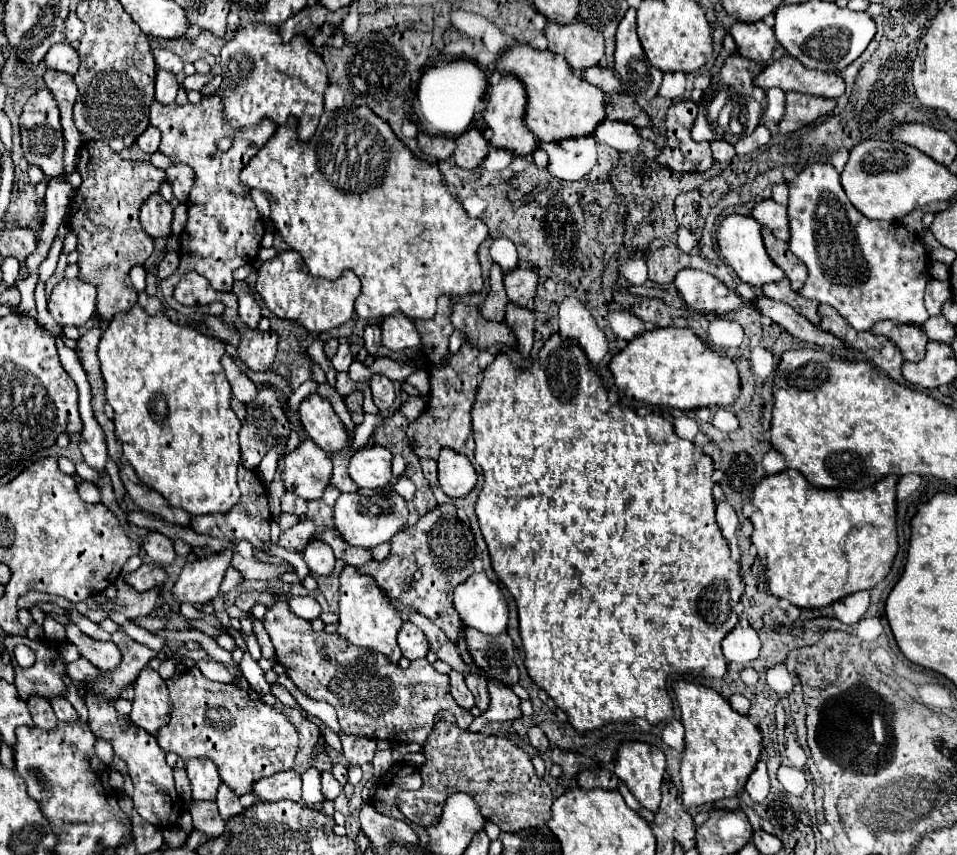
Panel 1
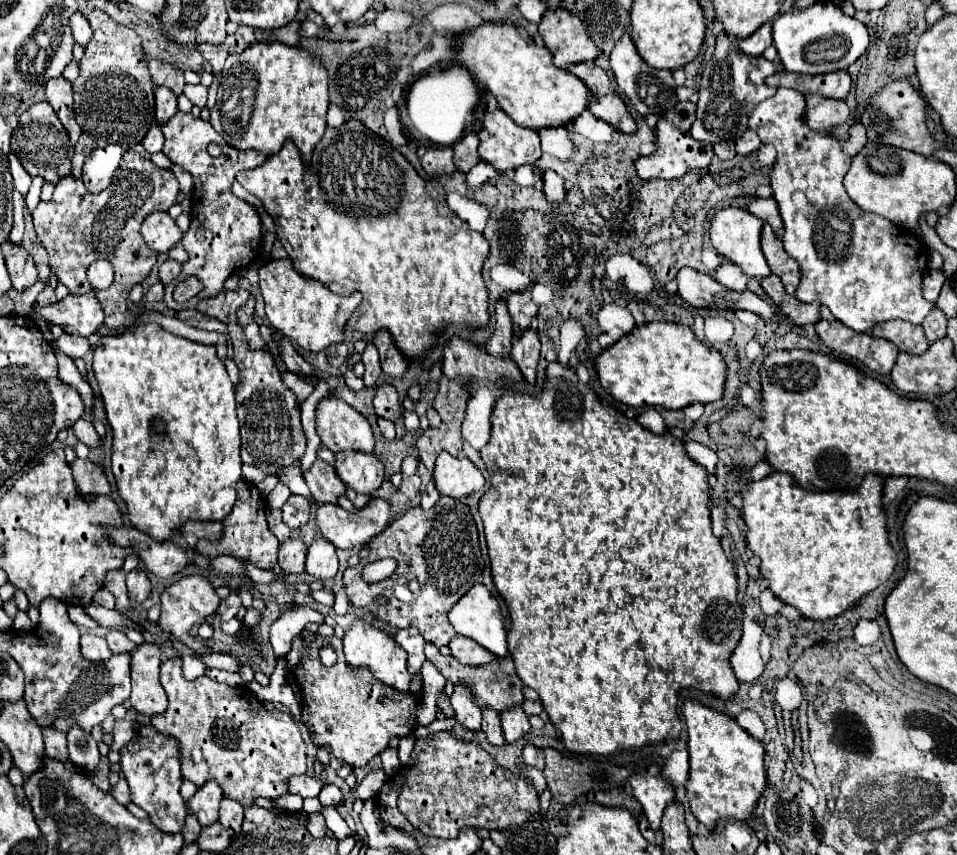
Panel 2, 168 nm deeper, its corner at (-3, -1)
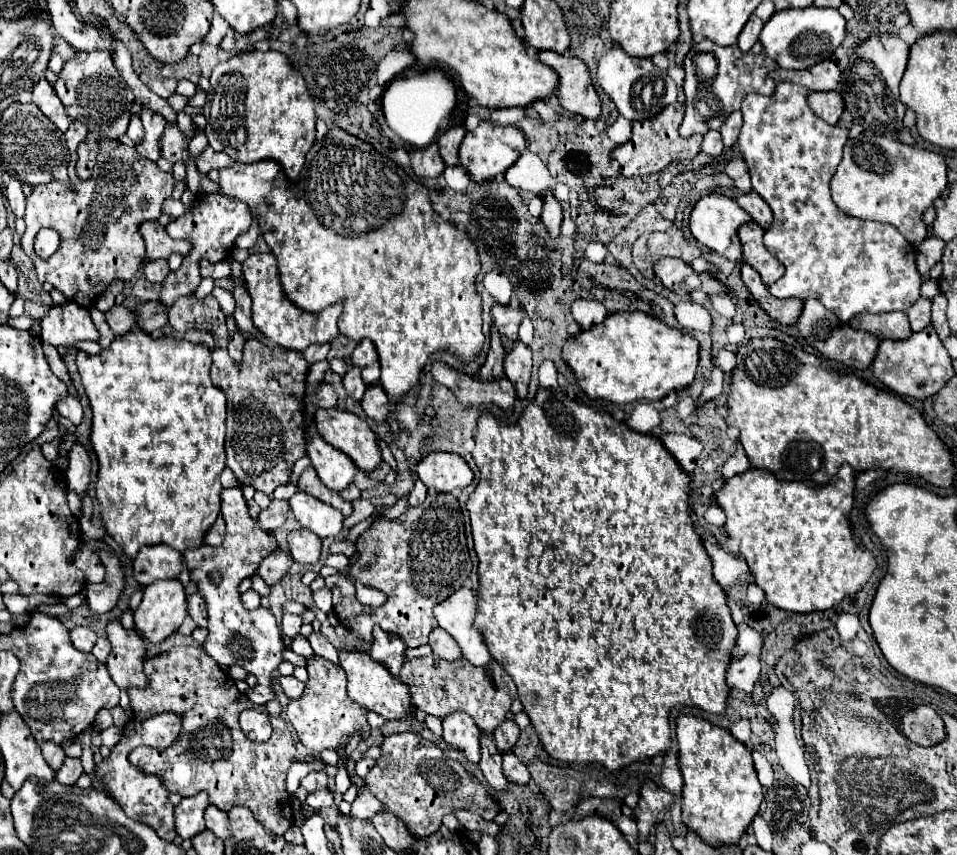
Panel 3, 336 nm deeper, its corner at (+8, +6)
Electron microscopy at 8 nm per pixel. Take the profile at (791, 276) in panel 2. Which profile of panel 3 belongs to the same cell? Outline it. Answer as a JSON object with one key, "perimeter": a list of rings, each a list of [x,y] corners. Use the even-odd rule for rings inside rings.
{"perimeter":[[[750,221],[738,229],[738,237],[742,243],[744,261],[760,273],[760,277],[766,285],[776,283],[784,275],[784,265],[772,253],[768,253],[766,245],[762,241],[764,229],[758,223]]]}

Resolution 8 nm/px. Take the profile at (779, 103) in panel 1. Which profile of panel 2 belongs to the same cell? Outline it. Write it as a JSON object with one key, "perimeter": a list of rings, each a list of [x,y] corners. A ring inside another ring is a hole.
{"perimeter":[[[779,88],[773,98],[767,98],[755,106],[749,116],[749,128],[757,132],[763,144],[773,144],[777,150],[775,164],[769,172],[773,198],[779,204],[779,212],[785,224],[783,246],[785,252],[797,260],[801,268],[801,284],[795,290],[795,298],[801,302],[819,302],[831,310],[831,314],[855,332],[869,332],[875,324],[887,320],[907,320],[921,324],[933,310],[921,294],[921,278],[927,270],[927,248],[913,232],[905,232],[877,214],[863,212],[853,204],[843,188],[843,176],[851,166],[851,158],[843,152],[839,140],[833,134],[817,132],[805,124],[805,96],[797,90]]]}

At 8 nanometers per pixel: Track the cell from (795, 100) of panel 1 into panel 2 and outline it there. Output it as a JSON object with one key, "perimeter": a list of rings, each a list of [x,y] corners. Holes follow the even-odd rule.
{"perimeter":[[[807,96],[807,124],[813,130],[831,130],[851,118],[851,110],[843,100]]]}

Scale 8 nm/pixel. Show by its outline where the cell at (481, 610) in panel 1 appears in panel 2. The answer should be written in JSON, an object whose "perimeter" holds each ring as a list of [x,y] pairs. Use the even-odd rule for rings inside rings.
{"perimeter":[[[475,584],[449,612],[449,622],[453,624],[455,632],[461,636],[467,636],[475,640],[479,646],[489,650],[491,654],[503,658],[507,656],[507,628],[503,624],[499,602],[493,598],[493,594],[485,588],[485,584]]]}

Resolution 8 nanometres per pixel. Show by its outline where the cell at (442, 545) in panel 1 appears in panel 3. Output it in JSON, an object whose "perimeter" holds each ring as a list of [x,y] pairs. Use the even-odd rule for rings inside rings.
{"perimeter":[[[428,493],[428,499],[424,501],[424,505],[408,507],[406,513],[398,519],[390,521],[386,517],[378,517],[370,525],[370,529],[358,537],[356,549],[358,549],[358,559],[354,563],[358,563],[358,565],[348,567],[346,575],[340,577],[332,589],[334,611],[340,619],[340,623],[348,629],[354,629],[366,641],[372,641],[372,627],[380,625],[384,631],[402,637],[408,647],[426,645],[430,631],[438,627],[438,623],[434,621],[432,607],[436,603],[444,601],[446,597],[450,597],[456,589],[460,589],[464,579],[468,579],[468,575],[472,571],[472,559],[468,553],[468,545],[466,545],[464,519],[462,519],[458,499],[450,493]],[[354,581],[360,581],[368,587],[376,587],[376,589],[384,591],[388,595],[388,601],[380,607],[360,605],[356,601]]]}

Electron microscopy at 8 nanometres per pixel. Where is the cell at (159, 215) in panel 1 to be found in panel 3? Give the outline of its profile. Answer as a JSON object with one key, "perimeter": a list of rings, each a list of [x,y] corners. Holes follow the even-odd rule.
{"perimeter":[[[146,221],[140,225],[140,235],[146,243],[146,259],[168,259],[170,253],[180,251],[186,255],[190,251],[188,241],[174,241],[158,221]]]}

